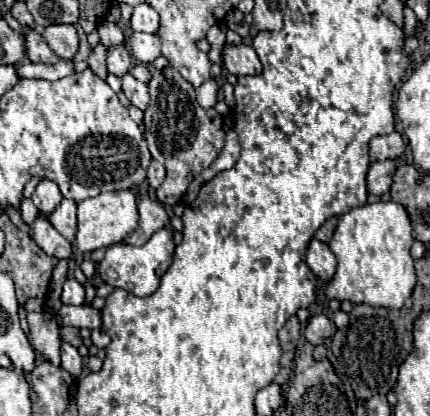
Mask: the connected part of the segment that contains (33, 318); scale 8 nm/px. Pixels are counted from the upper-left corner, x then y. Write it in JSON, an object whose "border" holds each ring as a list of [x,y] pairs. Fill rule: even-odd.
{"border":[[[29,312],[27,322],[29,322],[29,340],[35,352],[41,354],[43,360],[51,362],[53,366],[59,366],[61,338],[55,316],[49,312]]]}

